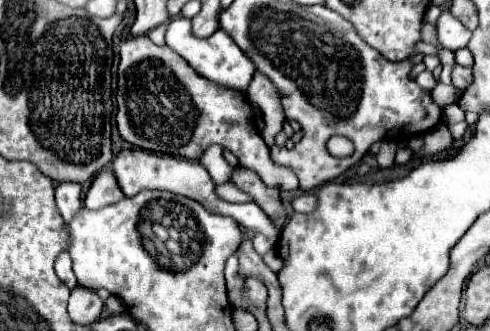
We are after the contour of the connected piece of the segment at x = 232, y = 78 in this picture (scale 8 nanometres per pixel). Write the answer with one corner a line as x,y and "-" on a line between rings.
178,16
178,18
174,18
174,20
168,24
166,44
168,44
172,50
176,50
198,74
206,76
208,80
222,82
222,86
228,86
228,88
246,92
246,88
248,88
248,84
250,84
250,80
252,80
252,74
254,74
254,64
250,62
250,58
246,58
246,54
236,46
236,42
221,28
209,38
197,38
192,34
190,20

